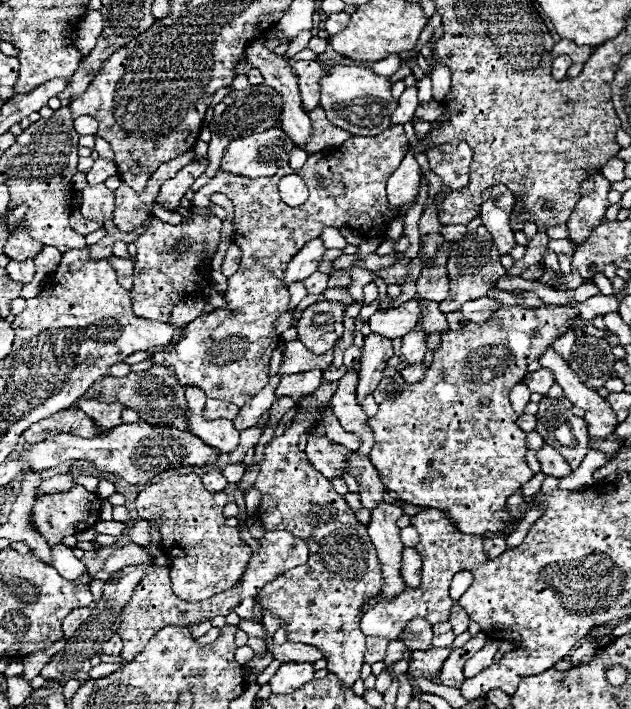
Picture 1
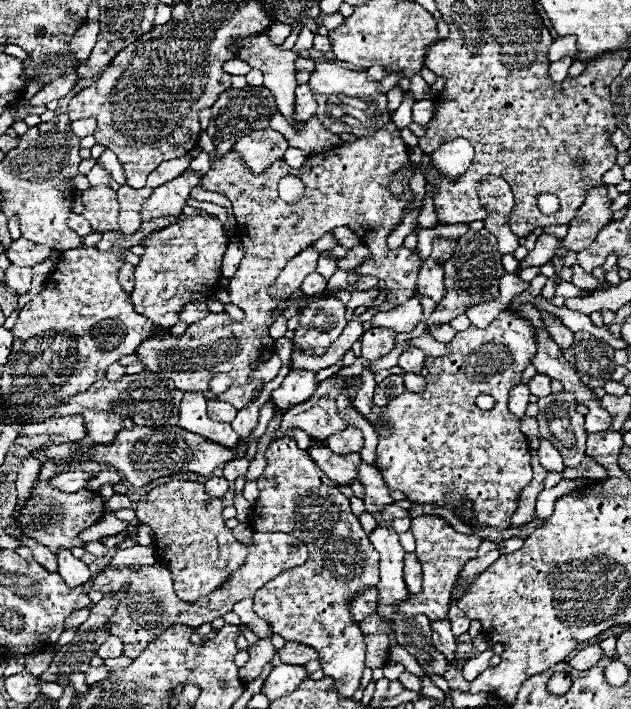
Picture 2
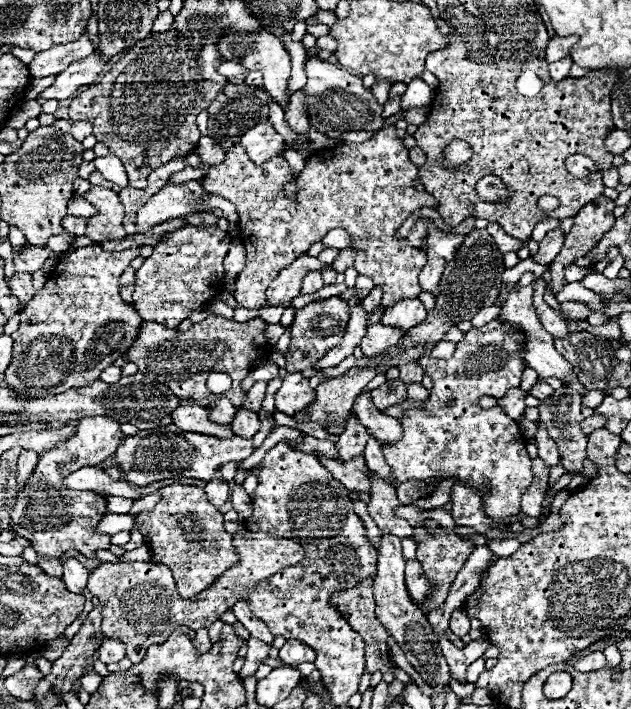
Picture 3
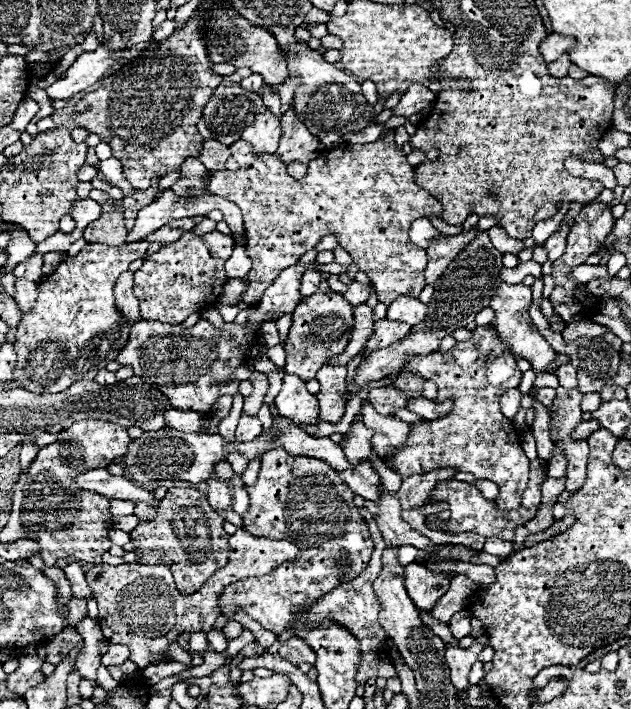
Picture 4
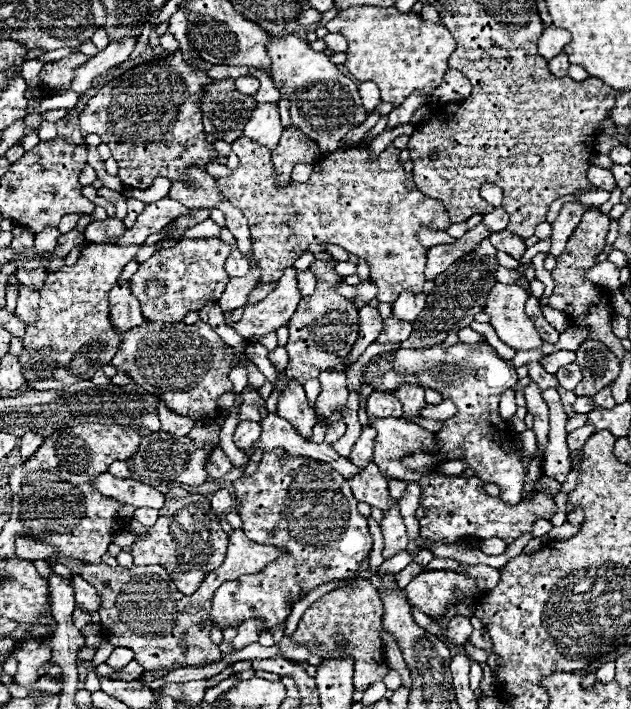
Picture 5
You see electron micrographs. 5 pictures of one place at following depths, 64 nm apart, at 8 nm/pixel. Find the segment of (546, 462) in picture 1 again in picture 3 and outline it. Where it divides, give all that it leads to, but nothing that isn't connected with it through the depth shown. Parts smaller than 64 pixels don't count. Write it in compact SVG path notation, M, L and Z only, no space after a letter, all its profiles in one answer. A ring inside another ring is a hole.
M538 426L538 432L536 432L534 440L536 440L536 446L538 446L538 456L544 460L544 464L550 466L550 468L556 466L560 462L560 454L558 454L558 448L556 448L554 440L544 430L544 426Z

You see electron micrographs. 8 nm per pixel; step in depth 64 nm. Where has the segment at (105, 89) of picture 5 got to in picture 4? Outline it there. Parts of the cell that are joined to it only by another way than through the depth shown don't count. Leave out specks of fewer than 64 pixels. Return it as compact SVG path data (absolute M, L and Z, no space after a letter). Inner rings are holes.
M194 10L184 26L176 28L170 38L152 42L152 46L142 50L142 56L124 64L116 74L104 78L100 88L86 92L86 96L74 104L72 120L78 126L88 128L92 134L98 134L100 140L112 148L112 156L122 162L124 176L136 190L148 188L152 176L156 174L178 170L188 156L200 156L200 144L204 138L196 130L196 122L202 116L204 104L208 104L212 92L222 84L222 76L212 74L214 62L208 56L204 30L208 16L210 10Z

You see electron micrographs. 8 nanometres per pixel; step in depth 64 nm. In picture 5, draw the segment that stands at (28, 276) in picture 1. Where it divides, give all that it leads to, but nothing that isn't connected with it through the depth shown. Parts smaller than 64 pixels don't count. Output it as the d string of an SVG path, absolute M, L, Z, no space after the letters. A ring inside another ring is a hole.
M20 284L18 286L18 304L16 304L16 314L20 316L22 322L30 324L32 320L36 320L36 308L38 308L38 300L40 300L40 294L38 290L26 286L26 284Z

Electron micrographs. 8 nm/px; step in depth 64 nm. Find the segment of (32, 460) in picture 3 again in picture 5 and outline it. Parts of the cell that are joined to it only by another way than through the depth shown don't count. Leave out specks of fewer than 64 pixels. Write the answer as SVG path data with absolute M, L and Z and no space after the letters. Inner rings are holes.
M24 434L20 438L20 456L22 456L22 460L28 460L40 444L42 444L42 438L38 434Z

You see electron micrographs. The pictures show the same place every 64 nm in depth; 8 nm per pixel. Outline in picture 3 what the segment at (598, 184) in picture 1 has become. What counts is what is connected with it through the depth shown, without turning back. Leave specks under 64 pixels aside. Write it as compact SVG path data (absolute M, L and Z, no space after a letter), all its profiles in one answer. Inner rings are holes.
M598 196L596 200L582 206L580 212L574 216L574 226L568 232L560 254L550 264L554 294L558 294L566 284L564 268L570 266L574 260L582 258L584 252L596 246L600 242L600 236L608 232L608 228L612 228L614 224L612 210L614 210L614 202L604 196Z

